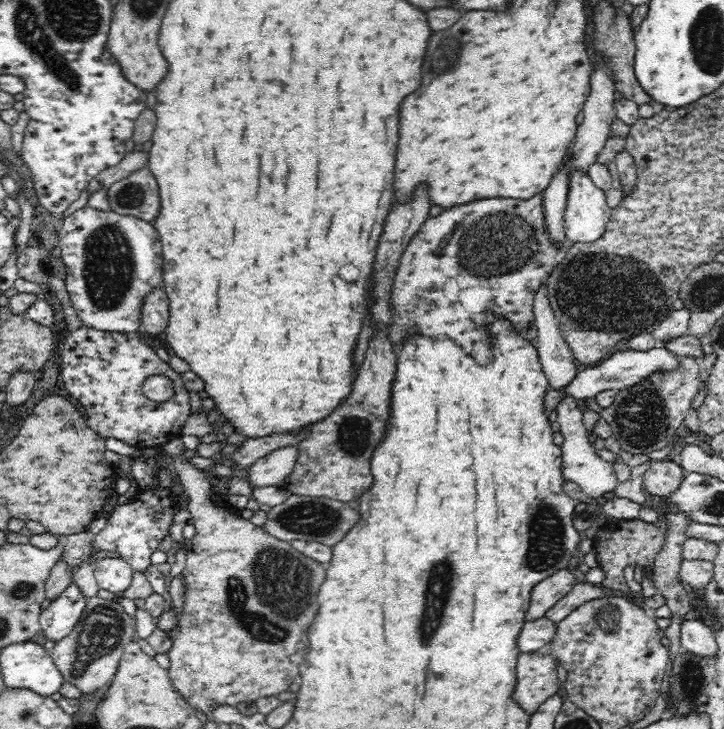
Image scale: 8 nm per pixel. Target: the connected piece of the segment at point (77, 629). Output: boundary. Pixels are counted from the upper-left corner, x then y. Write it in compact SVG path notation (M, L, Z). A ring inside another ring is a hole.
M96 595L86 601L84 612L70 634L56 642L51 653L52 661L62 673L64 682L74 684L82 694L92 693L110 684L118 671L124 647L136 639L134 618L124 611L124 607Z

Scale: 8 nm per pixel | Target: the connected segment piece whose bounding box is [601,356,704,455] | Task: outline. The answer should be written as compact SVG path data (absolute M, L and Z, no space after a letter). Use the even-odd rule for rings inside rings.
M680 356L680 368L672 372L652 372L648 378L631 388L616 392L615 402L601 410L601 418L611 427L612 436L621 444L621 450L630 454L649 455L661 450L678 435L684 418L698 395L704 376L700 361L694 356Z

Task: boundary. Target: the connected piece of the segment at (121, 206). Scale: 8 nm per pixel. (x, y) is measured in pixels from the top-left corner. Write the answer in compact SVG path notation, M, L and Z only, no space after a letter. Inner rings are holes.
M148 165L123 180L114 182L107 190L111 210L152 223L160 212L156 182Z

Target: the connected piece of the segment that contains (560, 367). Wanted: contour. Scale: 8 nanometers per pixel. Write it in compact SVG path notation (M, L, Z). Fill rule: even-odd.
M546 280L534 296L534 323L537 328L536 347L542 370L549 382L550 389L562 393L578 370L574 363L573 352L560 332L559 322L552 310Z

